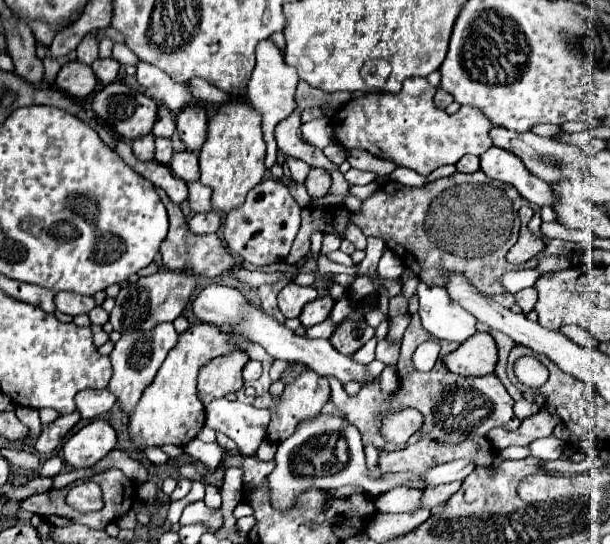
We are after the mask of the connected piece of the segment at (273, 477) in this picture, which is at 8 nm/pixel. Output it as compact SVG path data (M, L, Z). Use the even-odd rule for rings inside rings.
M318 413L310 419L300 421L294 435L288 437L284 443L278 443L278 453L274 461L276 461L276 469L268 475L268 489L272 495L272 505L280 511L290 509L294 499L310 487L330 491L330 489L350 485L350 487L362 487L368 495L378 497L400 485L408 485L412 489L426 489L426 487L436 487L442 483L460 481L460 479L466 479L476 469L476 463L472 459L456 459L456 461L438 465L434 469L428 469L424 475L402 471L402 473L388 473L384 477L372 477L364 461L360 431L354 425L350 425L346 419L338 415L330 415L330 413ZM342 439L346 441L346 447L348 447L348 461L342 461L336 453L336 447Z

